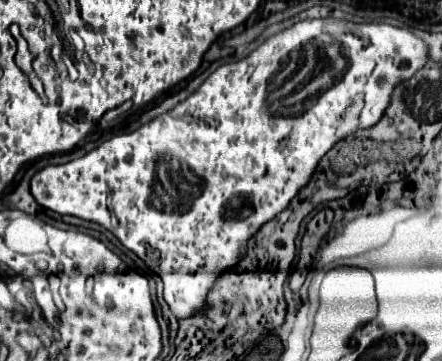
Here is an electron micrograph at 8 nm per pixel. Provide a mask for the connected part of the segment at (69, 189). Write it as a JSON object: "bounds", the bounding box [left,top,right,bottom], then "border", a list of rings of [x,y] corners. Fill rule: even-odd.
{"bounds":[30,20,426,316],"border":[[[304,20],[304,22],[298,22],[294,28],[288,28],[282,34],[268,38],[262,46],[258,46],[244,60],[220,66],[182,104],[178,104],[174,110],[154,118],[152,122],[144,124],[136,132],[114,136],[78,160],[72,160],[72,162],[60,164],[60,166],[46,166],[44,170],[36,172],[32,182],[30,182],[32,196],[36,198],[36,202],[40,206],[44,206],[52,212],[78,216],[82,220],[90,220],[90,222],[96,222],[100,226],[106,226],[106,230],[110,230],[128,250],[132,250],[140,260],[144,260],[150,266],[152,272],[156,272],[162,278],[164,302],[174,312],[174,316],[190,316],[194,310],[202,308],[206,292],[214,284],[216,276],[220,272],[232,268],[240,260],[240,256],[244,254],[244,248],[246,248],[246,240],[252,238],[264,222],[268,222],[276,214],[280,214],[288,206],[288,202],[298,194],[298,190],[308,184],[318,160],[338,140],[346,138],[348,134],[354,134],[356,130],[370,128],[372,124],[376,124],[380,120],[380,116],[384,114],[388,102],[390,102],[390,94],[392,94],[394,86],[400,80],[410,78],[424,64],[426,64],[426,44],[418,36],[414,36],[410,30],[394,28],[390,24],[352,24],[346,20]],[[112,202],[124,202],[124,204],[118,204],[118,208],[114,208],[114,214],[118,218],[116,228],[112,226],[112,220],[110,220],[110,216],[113,216],[111,212],[113,210]]]}

